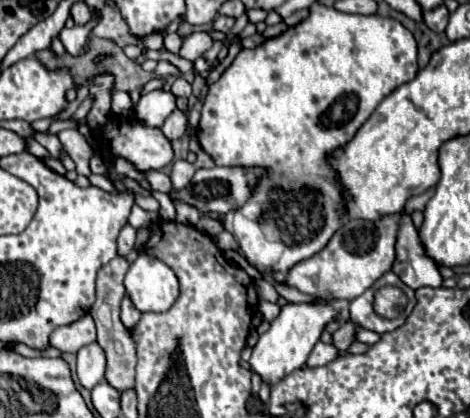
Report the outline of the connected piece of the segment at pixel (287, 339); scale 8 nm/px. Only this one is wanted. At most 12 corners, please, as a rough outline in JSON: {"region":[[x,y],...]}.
{"region":[[290,303],[248,361],[262,383],[300,369],[338,311]]}

